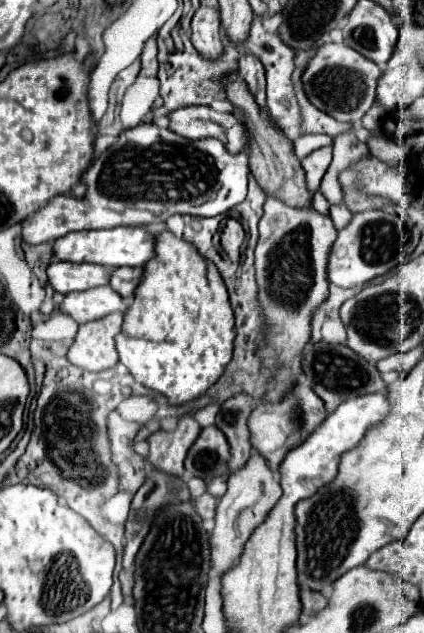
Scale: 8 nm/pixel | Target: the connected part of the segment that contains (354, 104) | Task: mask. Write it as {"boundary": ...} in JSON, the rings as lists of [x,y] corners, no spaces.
{"boundary":[[[329,42],[317,48],[315,56],[309,60],[309,64],[303,70],[301,82],[309,102],[315,108],[327,112],[339,122],[357,124],[375,102],[375,88],[377,88],[379,76],[381,76],[381,70],[371,60],[367,60],[347,44]]]}

